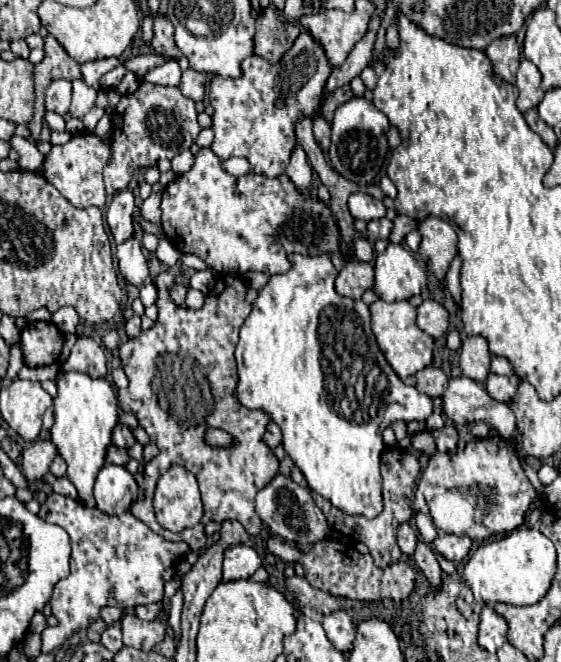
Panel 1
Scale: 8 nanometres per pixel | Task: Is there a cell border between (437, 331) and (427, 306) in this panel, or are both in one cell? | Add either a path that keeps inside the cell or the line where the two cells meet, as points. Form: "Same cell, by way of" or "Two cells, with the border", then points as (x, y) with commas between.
Same cell, by way of (435, 313)

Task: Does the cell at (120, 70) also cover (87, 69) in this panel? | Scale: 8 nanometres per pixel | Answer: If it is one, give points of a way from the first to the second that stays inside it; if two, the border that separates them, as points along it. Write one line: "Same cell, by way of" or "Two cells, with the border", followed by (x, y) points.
Two cells, with the border (101, 88), (99, 83), (100, 78), (102, 78), (104, 74), (110, 72), (110, 70), (113, 70), (116, 66), (118, 66), (118, 64), (122, 63)

